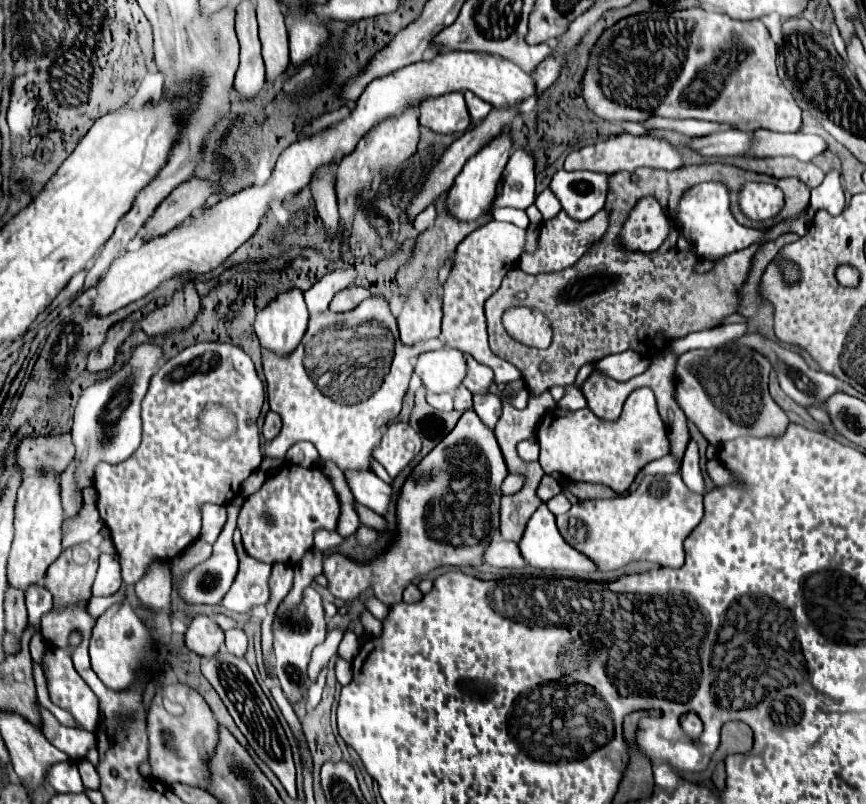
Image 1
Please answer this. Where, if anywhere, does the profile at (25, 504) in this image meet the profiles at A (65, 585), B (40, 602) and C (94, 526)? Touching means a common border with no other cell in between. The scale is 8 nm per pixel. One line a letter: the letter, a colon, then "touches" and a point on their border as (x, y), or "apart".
A: touches (51, 563)
B: touches (32, 584)
C: touches (62, 533)

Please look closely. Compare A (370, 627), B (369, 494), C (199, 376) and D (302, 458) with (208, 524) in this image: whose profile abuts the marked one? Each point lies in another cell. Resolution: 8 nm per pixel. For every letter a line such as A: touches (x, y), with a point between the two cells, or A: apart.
A: apart
B: apart
C: touches (201, 513)
D: apart

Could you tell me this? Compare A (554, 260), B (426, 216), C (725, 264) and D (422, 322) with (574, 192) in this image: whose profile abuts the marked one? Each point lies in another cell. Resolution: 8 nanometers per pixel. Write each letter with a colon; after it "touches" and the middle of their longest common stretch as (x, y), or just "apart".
A: touches (579, 220)
B: apart
C: touches (607, 192)
D: apart

